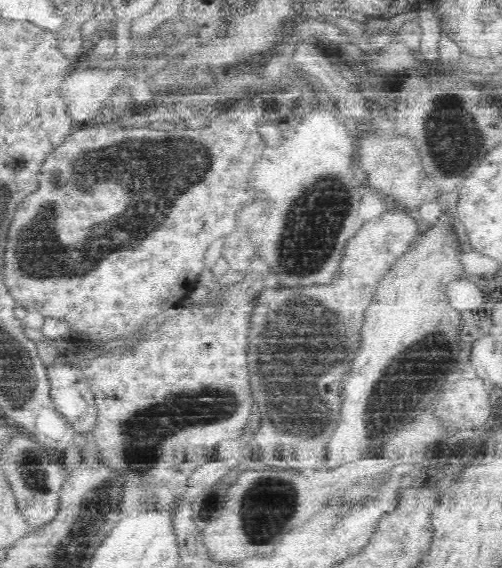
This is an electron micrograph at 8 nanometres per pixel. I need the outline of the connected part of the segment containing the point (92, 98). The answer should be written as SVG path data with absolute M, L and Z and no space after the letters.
M76 69L76 71L72 71L62 83L62 97L66 99L70 121L82 123L82 125L95 122L92 119L96 119L102 113L102 101L106 101L106 97L110 97L119 84L112 79L110 71L106 71L106 69Z

